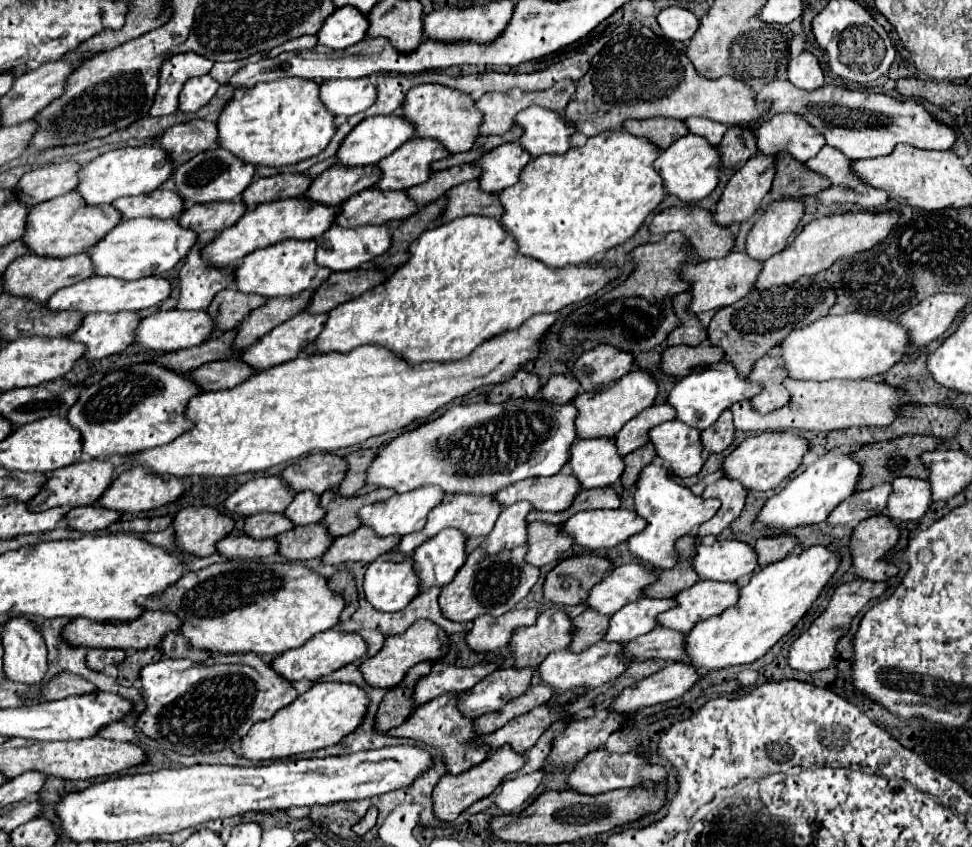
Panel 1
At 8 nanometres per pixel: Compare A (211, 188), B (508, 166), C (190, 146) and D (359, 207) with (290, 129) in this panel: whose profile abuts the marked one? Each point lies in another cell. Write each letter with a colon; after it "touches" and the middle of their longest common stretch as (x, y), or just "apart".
A: touches (237, 156)
B: apart
C: touches (217, 131)
D: apart

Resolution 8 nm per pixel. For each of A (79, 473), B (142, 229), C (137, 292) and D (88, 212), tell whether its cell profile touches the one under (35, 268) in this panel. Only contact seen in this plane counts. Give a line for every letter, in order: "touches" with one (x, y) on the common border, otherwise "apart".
A: apart
B: touches (91, 263)
C: touches (67, 287)
D: touches (58, 256)

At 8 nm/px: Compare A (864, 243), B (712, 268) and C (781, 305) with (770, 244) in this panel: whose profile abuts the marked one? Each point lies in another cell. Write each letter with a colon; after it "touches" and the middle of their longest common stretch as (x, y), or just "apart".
A: touches (775, 254)
B: touches (753, 258)
C: apart

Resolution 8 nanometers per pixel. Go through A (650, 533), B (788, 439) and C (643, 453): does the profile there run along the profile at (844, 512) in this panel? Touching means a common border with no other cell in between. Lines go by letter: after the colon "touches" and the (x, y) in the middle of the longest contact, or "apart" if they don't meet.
A: apart
B: apart
C: apart

